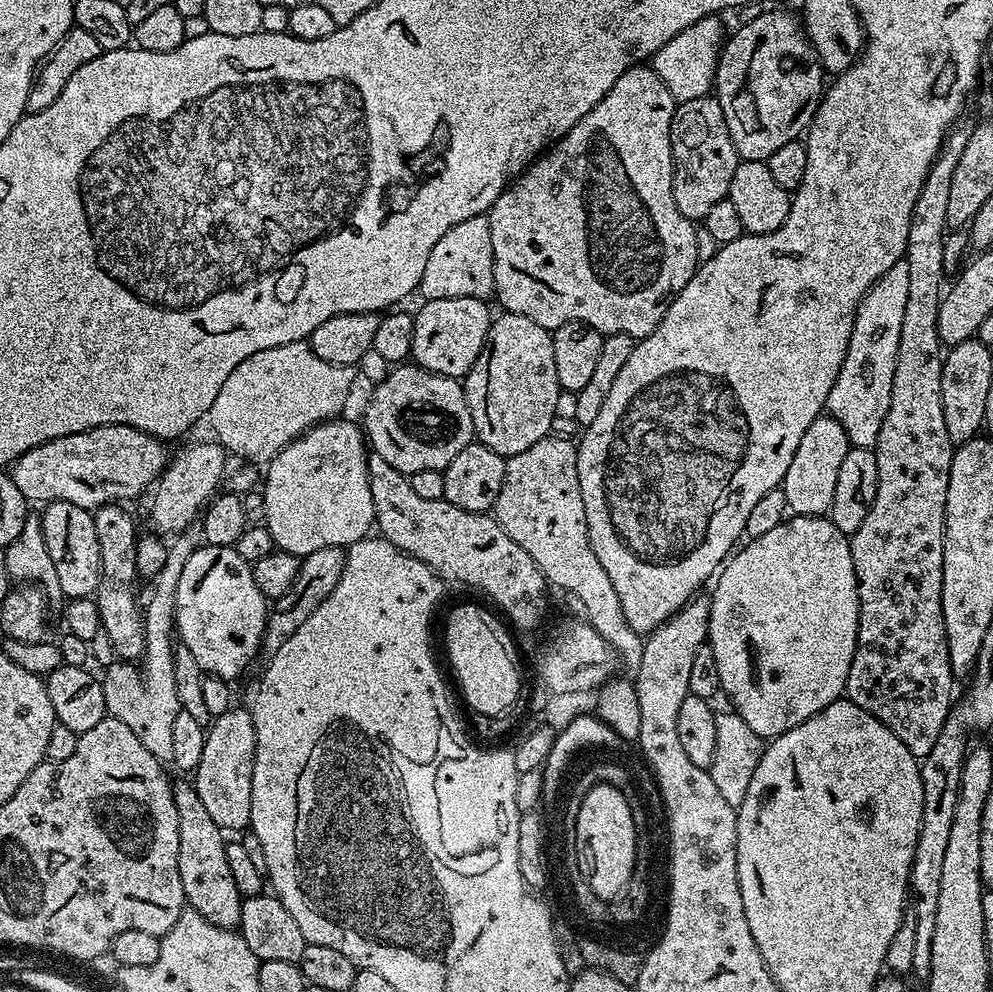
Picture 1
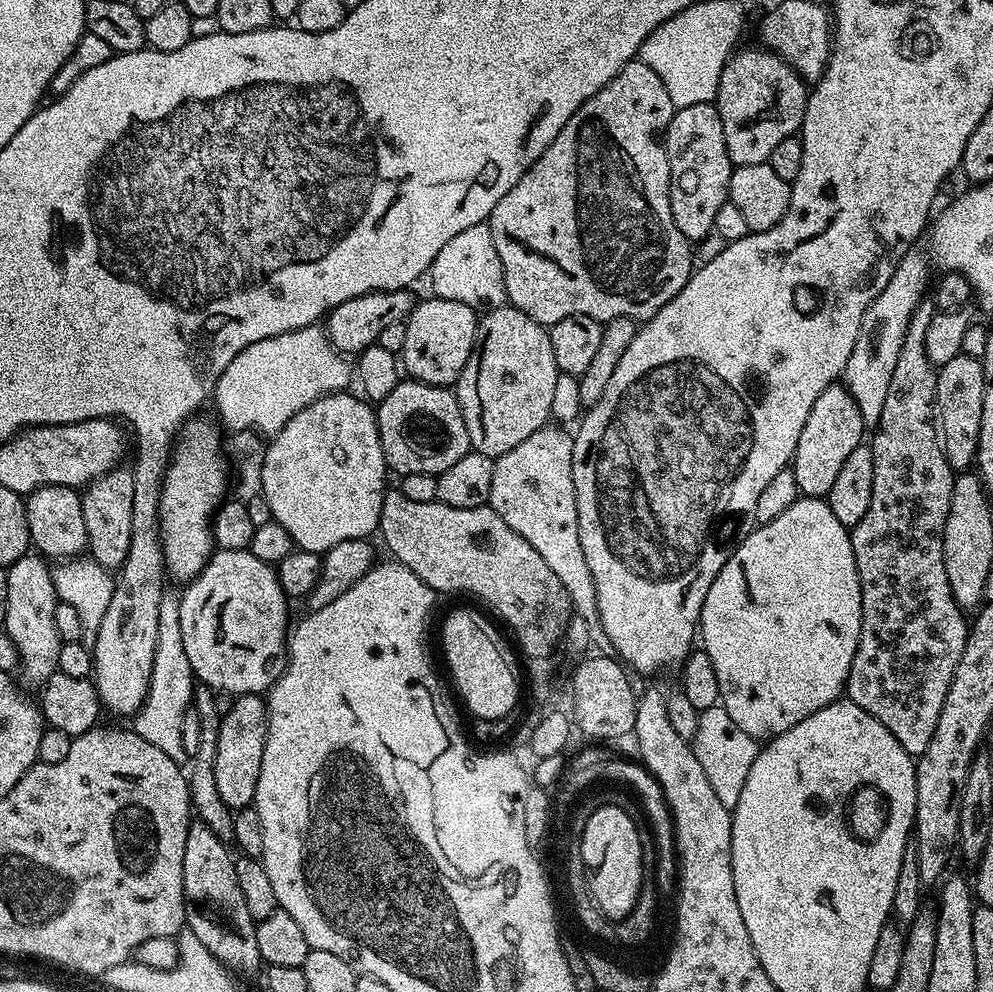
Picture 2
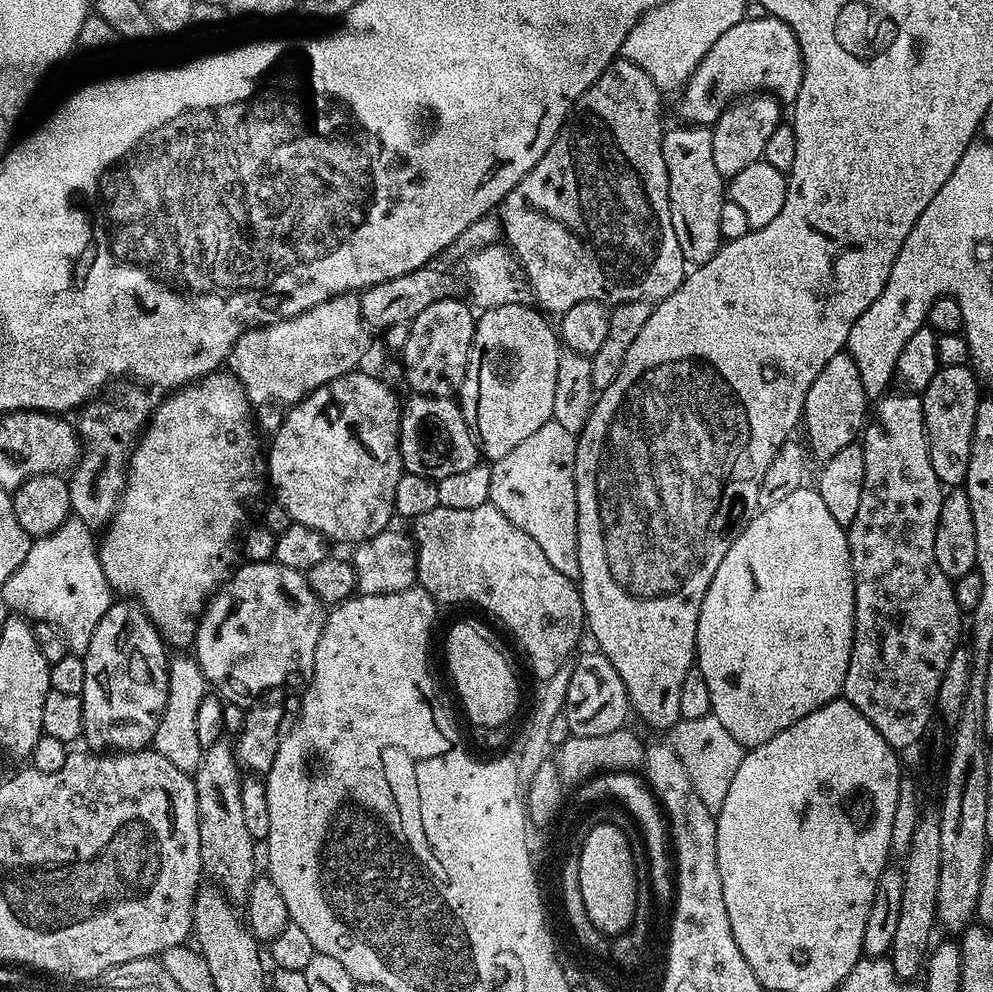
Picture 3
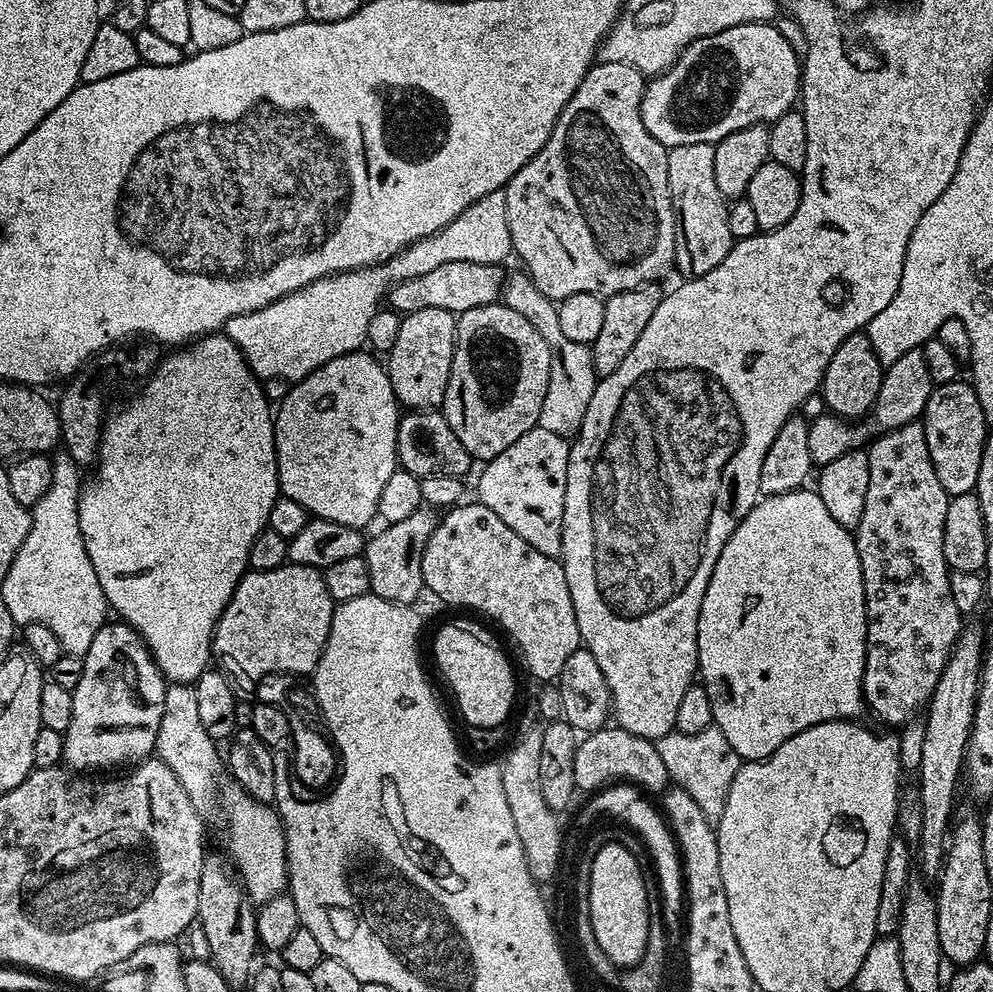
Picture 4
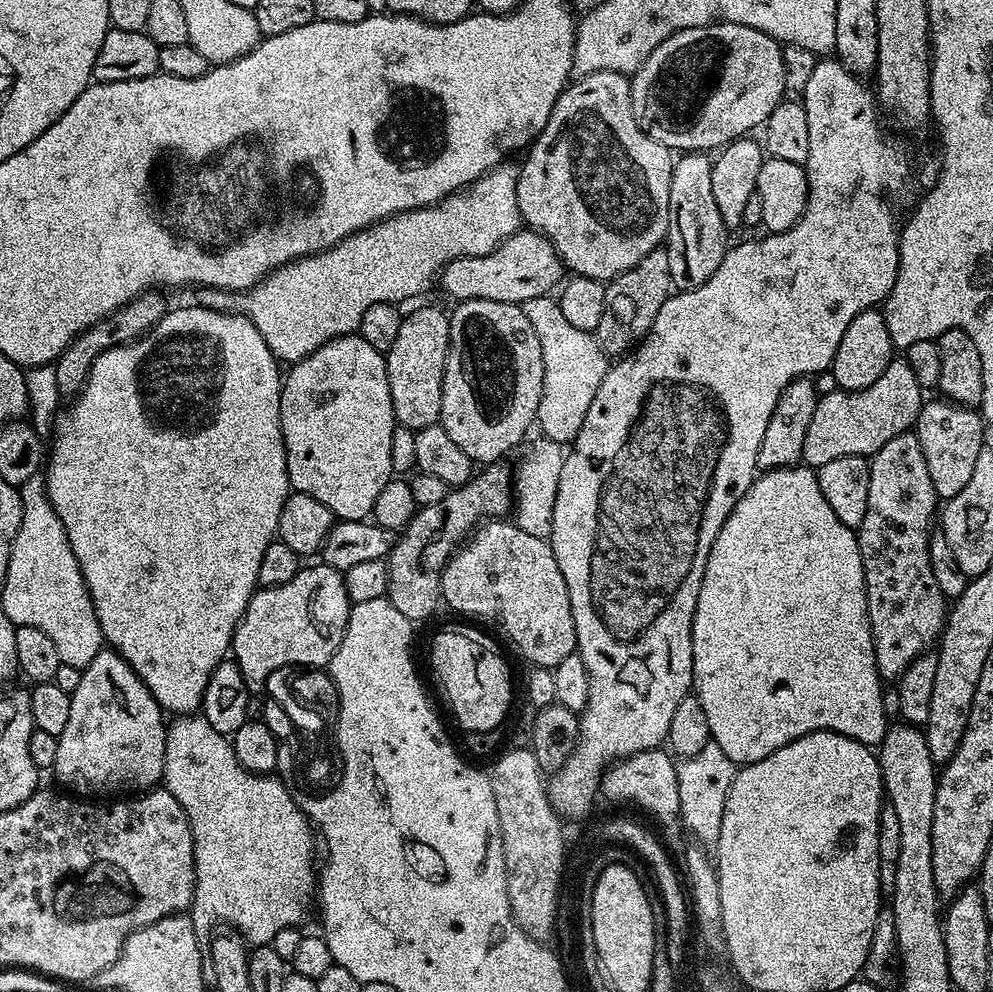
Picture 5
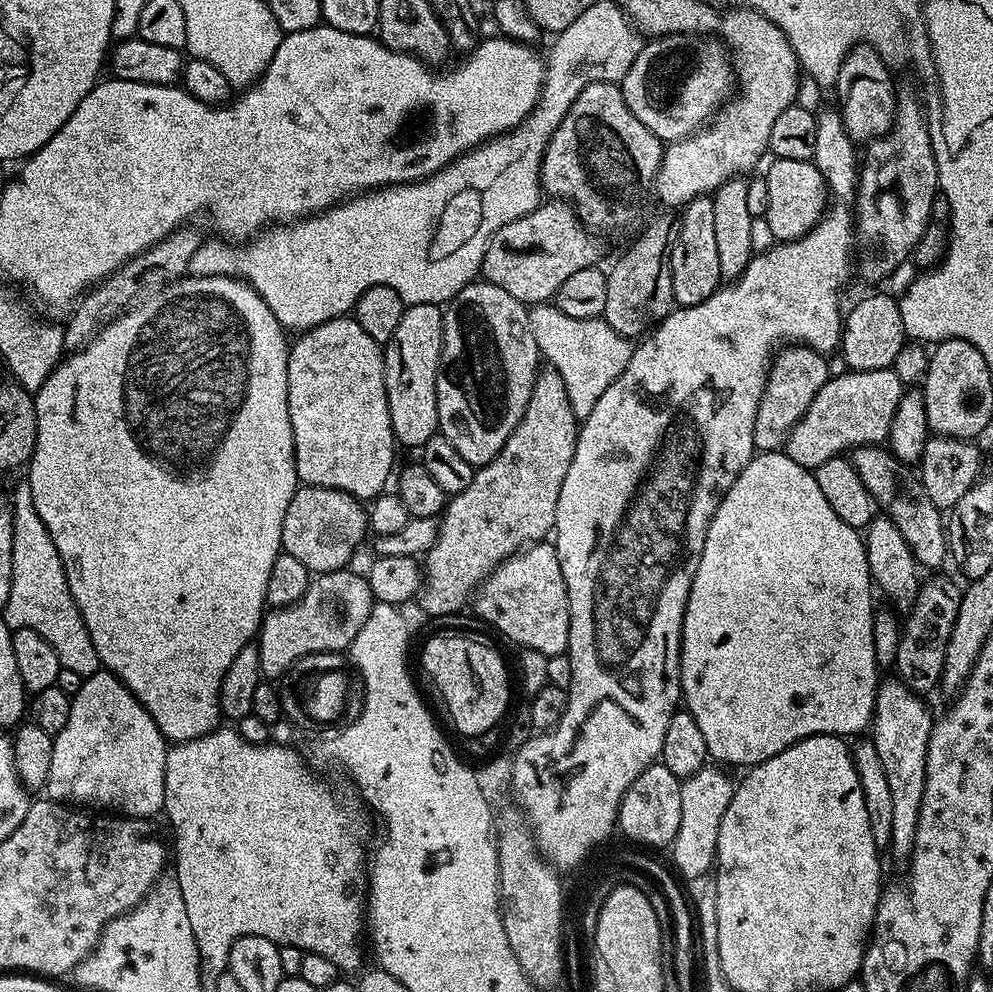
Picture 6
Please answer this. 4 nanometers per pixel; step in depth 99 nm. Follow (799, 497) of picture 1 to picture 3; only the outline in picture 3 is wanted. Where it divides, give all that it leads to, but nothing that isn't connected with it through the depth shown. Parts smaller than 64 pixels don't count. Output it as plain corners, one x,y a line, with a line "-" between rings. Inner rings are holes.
847,351
839,352
826,364
822,374
818,374
814,386
810,386
806,394
802,424
808,427
806,444
811,455
825,462
834,458
846,446
857,443
858,437
865,431
864,419
870,416
868,403
870,397
864,389
863,376
854,358

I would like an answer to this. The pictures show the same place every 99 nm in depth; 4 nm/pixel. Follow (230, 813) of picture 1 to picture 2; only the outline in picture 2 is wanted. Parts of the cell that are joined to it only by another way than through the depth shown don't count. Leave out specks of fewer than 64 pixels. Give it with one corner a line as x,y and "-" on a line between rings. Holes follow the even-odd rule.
260,694
236,696
230,710
220,717
218,746
216,747
216,781
226,806
233,810
249,807
258,790
258,774
262,770
262,750
266,750
268,733
268,706

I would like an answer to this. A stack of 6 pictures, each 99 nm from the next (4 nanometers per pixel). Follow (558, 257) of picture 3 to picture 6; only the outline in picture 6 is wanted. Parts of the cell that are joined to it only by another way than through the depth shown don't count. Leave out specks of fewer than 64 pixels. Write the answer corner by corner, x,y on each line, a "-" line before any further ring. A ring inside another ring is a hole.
594,82
586,86
578,98
574,98
570,110
566,110
566,118
562,118
558,130
554,130
546,146
542,188
549,197
571,202
585,228
596,234
605,234
604,232
612,232
623,224
632,224
639,218
640,208
636,204
642,203
653,191
660,159
663,157
661,140
646,130
638,118
634,118
626,106
626,98
619,83

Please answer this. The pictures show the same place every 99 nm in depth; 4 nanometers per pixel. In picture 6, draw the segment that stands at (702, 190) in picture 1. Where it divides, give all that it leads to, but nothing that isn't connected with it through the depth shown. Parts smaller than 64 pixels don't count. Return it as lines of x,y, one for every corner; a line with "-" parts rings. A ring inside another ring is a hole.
711,195
695,196
685,204
678,216
680,233
670,254
670,282
672,299
679,307
698,306
721,287
722,277
718,266
718,245
714,238
714,206

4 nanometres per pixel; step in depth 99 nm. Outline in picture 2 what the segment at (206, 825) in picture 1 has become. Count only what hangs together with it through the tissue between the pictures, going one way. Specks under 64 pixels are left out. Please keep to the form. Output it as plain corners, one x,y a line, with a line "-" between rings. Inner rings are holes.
189,823
186,854
182,854
184,883
184,918
187,931
192,931
195,943
206,946
210,954
233,973
252,972
261,967
256,937
257,921
246,910
246,898
238,887
236,860
228,853
225,841
210,826

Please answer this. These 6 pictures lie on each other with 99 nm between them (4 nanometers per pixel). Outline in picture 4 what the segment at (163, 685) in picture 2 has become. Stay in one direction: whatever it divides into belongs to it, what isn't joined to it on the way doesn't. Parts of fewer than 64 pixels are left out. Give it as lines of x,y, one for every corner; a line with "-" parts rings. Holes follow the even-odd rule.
169,683
164,690
164,709
162,722
158,726
155,755
166,766
170,766
170,770
174,770
174,778
182,782
182,790
190,794
190,802
194,802
201,817
209,825
217,824
224,831
223,851
238,873
248,899
253,905
259,906
270,898
281,895
288,887
288,869
284,863
284,825
280,823
280,813
275,807
250,798
250,794
246,794
246,790
242,790
242,786
238,786
238,782
229,776
221,749
219,752
216,748
219,748
217,741
212,740
202,726
195,687

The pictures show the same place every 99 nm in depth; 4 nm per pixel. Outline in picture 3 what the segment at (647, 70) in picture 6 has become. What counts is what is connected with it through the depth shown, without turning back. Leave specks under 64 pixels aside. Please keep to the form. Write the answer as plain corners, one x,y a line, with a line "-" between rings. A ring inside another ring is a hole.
759,14
745,18
704,56
692,79
684,85
680,116
688,126
712,126
737,100
753,94
778,94
784,102
794,102
804,85
804,54
795,29
776,16

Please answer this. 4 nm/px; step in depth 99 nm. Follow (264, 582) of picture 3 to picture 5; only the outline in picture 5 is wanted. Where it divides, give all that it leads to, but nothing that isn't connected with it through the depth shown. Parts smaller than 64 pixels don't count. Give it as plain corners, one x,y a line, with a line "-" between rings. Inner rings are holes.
323,562
312,564
309,568
308,565
301,567
300,572
290,578
290,582
273,588
260,588
250,598
232,635
231,655
250,682
264,682
274,670
280,667
292,668
296,664
305,664
302,666
308,670
323,669
334,658
346,634
346,622
352,613
352,605
343,572

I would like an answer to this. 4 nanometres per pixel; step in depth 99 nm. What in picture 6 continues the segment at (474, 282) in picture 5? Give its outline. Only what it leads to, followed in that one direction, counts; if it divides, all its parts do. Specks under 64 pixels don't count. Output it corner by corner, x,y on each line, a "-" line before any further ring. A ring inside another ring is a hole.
552,198
541,203
540,207
530,214
502,226
495,232
488,243
480,271
487,283
502,286
506,294
518,298
525,306
543,304
555,297
558,286
562,286
562,282
566,282
570,274
575,274
583,268
597,267
601,263
600,255
603,254
604,248
600,245
600,240
599,235
593,234
581,224
580,217
576,215
576,209
571,203

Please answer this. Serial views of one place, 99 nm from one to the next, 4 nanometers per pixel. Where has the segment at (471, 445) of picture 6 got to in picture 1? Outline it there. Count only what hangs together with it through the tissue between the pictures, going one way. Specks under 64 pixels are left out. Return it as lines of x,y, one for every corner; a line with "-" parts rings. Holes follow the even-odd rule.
504,312
497,315
488,327
488,337
474,366
463,377
462,383
466,402
470,406
472,431
479,443
505,458
530,450
534,442
553,431
552,423
558,420
556,407
562,389
558,382
558,370
554,370
552,332
538,326
538,322
530,322
530,318
522,318
522,314

